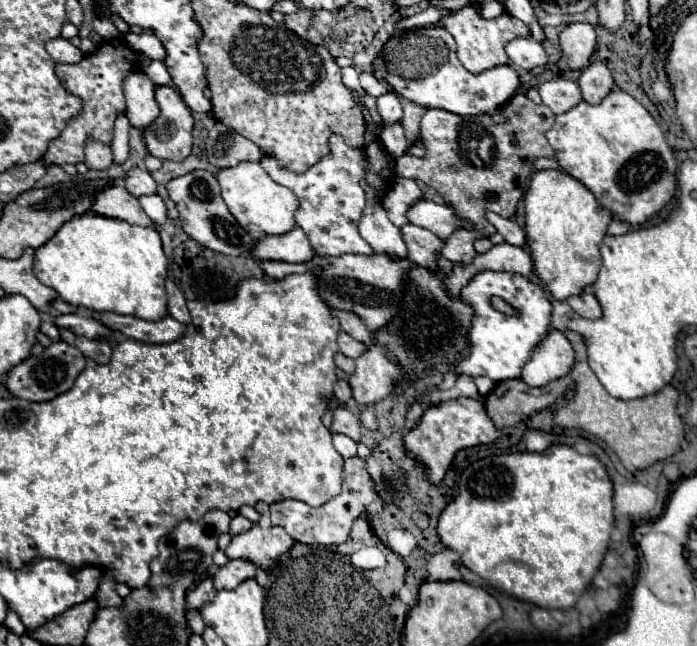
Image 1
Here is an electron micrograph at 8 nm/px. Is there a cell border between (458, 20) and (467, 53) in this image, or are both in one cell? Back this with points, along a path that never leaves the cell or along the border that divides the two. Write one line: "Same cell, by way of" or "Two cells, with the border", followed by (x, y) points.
Same cell, by way of (468, 25), (468, 37), (462, 51)

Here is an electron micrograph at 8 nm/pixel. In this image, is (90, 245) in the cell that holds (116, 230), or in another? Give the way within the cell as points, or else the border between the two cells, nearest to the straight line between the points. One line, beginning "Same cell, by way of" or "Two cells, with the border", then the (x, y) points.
Same cell, by way of (88, 243)

